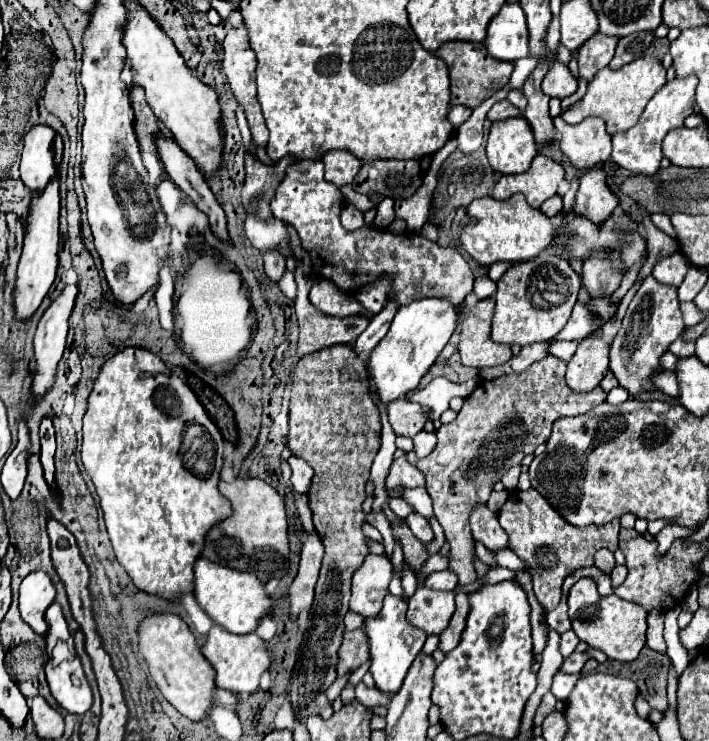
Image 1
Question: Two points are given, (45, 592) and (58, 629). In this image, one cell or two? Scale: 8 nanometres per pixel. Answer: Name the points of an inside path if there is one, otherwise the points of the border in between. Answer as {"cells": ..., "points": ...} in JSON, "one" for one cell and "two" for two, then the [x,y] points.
{"cells":"two","points":[[44,638],[46,634],[49,632],[49,624],[46,620],[46,612],[47,609],[55,601]]}

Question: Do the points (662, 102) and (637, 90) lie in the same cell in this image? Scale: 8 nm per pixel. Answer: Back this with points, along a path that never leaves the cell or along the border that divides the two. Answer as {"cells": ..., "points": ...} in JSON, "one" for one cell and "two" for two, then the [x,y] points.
{"cells":"two","points":[[612,136],[615,133],[628,131],[631,127],[634,127],[641,113],[645,110],[647,103],[667,81]]}

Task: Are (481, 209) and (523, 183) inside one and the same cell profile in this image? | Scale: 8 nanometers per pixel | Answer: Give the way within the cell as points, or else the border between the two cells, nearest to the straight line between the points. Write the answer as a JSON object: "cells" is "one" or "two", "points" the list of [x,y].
{"cells":"two","points":[[492,196],[496,200],[510,200],[512,196],[522,193],[525,195],[527,203],[531,204],[531,207],[535,209],[540,208]]}

